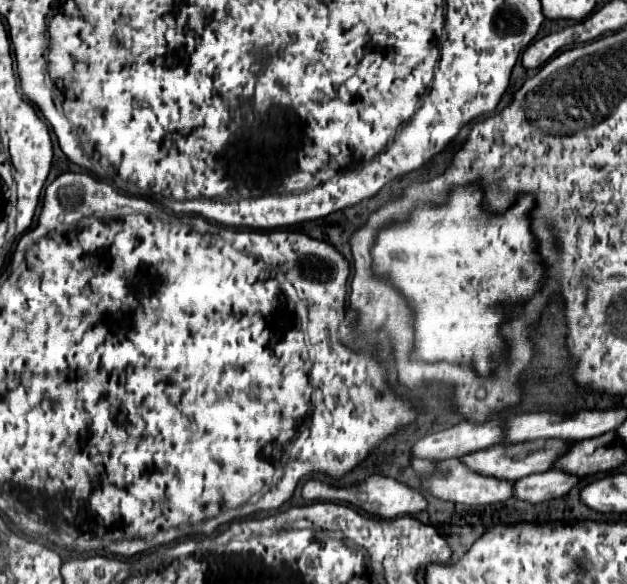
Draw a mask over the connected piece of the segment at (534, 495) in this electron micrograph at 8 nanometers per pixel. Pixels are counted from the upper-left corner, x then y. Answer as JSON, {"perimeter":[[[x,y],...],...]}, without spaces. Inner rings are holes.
{"perimeter":[[[551,468],[547,472],[531,474],[527,478],[517,480],[515,482],[515,498],[537,504],[537,502],[543,502],[543,500],[565,496],[579,482],[581,482],[579,476],[565,474],[563,470]]]}

